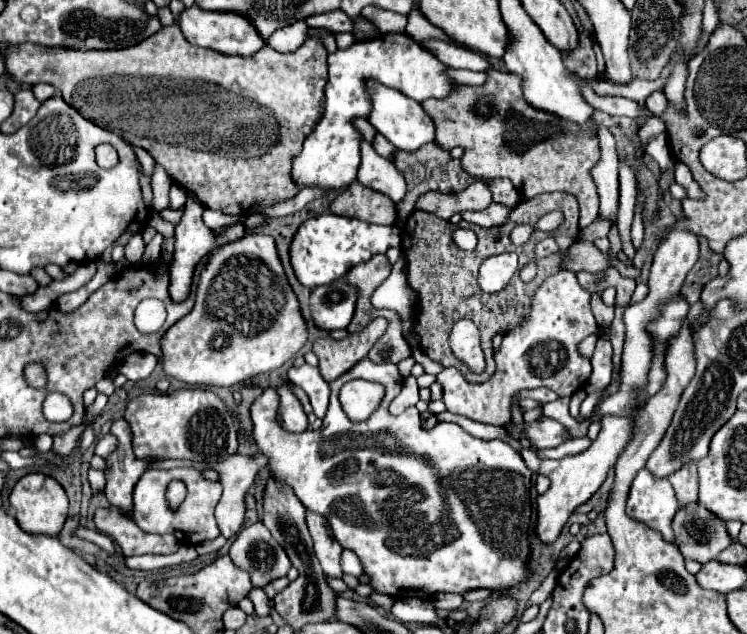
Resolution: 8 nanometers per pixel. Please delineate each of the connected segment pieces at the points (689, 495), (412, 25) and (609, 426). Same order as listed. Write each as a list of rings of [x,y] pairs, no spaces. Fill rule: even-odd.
[[[690,462],[686,466],[682,466],[682,470],[678,470],[678,474],[672,474],[670,484],[676,492],[676,500],[678,500],[678,510],[694,504],[698,500],[698,474],[696,474],[696,462]]]
[[[416,4],[412,8],[412,12],[408,14],[408,26],[406,26],[406,34],[410,34],[416,42],[422,42],[422,40],[430,40],[430,38],[436,38],[436,40],[446,40],[446,42],[452,42],[440,28],[432,26],[426,18],[422,18],[422,14],[416,10]]]
[[[445,410],[437,415],[440,422],[452,422],[459,424],[465,431],[473,435],[474,437],[484,440],[500,439],[504,442],[508,442],[510,446],[514,446],[524,462],[528,464],[528,468],[536,474],[544,474],[550,478],[550,488],[538,496],[538,526],[536,526],[536,532],[540,536],[540,540],[544,542],[554,542],[562,530],[562,526],[566,524],[568,516],[582,504],[586,504],[594,494],[596,490],[602,486],[602,482],[606,480],[608,476],[608,470],[616,466],[616,460],[620,458],[620,454],[624,452],[624,448],[628,446],[628,442],[632,440],[632,418],[628,416],[604,416],[600,420],[602,428],[600,428],[600,434],[598,438],[580,454],[574,454],[574,456],[564,456],[560,460],[540,460],[534,450],[530,448],[522,448],[518,440],[510,438],[508,433],[503,427],[497,427],[490,424],[484,424],[476,422],[466,418],[465,416],[455,415]]]

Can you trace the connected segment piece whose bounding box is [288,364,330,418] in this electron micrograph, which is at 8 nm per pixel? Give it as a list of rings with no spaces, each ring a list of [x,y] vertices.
[[[302,364],[300,368],[290,368],[288,370],[288,380],[294,384],[294,386],[300,386],[308,398],[310,398],[310,404],[314,408],[314,414],[318,418],[324,418],[326,414],[326,408],[328,408],[328,396],[330,396],[330,388],[326,384],[326,380],[322,378],[320,370],[314,368],[314,366],[308,366],[308,364]]]

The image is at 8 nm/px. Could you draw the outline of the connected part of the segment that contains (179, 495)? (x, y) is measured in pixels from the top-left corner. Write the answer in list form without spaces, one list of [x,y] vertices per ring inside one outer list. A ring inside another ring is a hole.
[[[174,480],[172,481],[166,492],[166,499],[172,510],[175,510],[184,500],[187,494],[186,486],[183,482]]]

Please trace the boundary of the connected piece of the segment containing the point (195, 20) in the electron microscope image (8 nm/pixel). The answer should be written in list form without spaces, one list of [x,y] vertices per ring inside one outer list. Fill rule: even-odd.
[[[198,6],[186,8],[180,16],[180,30],[184,32],[186,40],[194,46],[200,48],[210,48],[216,50],[220,54],[236,54],[236,56],[252,56],[254,52],[258,52],[264,42],[262,38],[258,38],[258,32],[254,30],[254,26],[250,26],[250,22],[246,22],[246,18],[238,18],[238,14],[222,14],[222,12],[206,12],[206,10],[198,10]]]

